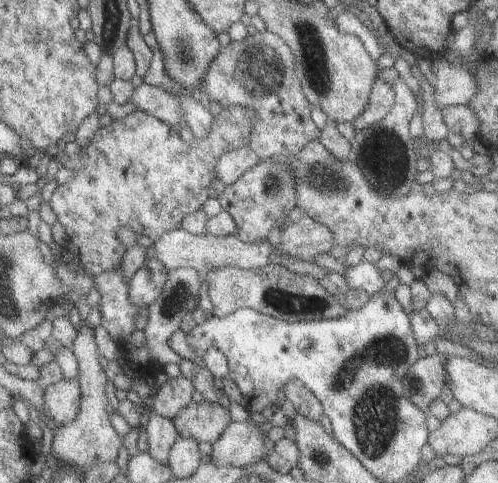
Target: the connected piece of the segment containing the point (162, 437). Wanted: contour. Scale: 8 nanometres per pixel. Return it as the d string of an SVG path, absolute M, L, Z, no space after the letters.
M152 412L149 422L145 424L143 430L145 430L148 437L148 450L146 452L154 460L162 464L168 464L169 450L180 436L177 433L173 420Z

